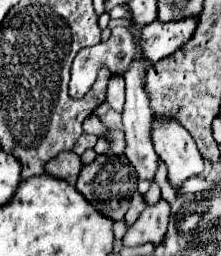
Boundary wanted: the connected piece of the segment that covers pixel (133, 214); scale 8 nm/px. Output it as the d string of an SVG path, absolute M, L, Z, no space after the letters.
M136 192L136 196L132 198L132 204L130 204L130 210L126 212L126 216L124 216L124 222L126 224L132 224L138 216L140 216L140 212L146 208L146 204L144 204L144 200L142 200L142 196Z

